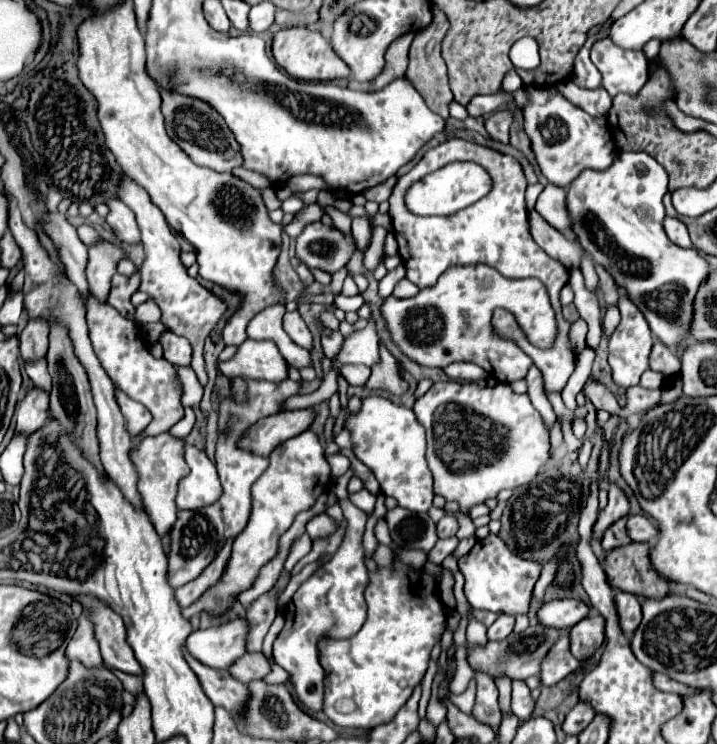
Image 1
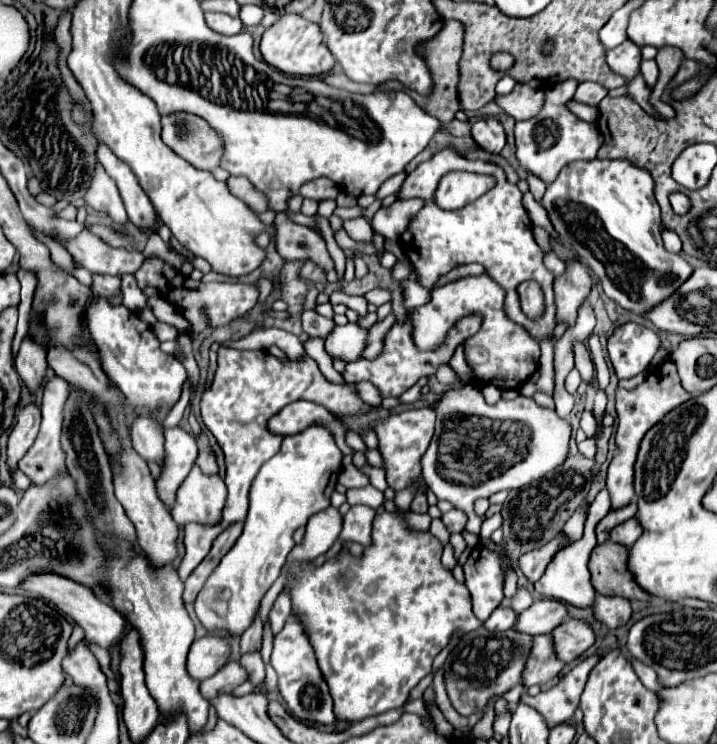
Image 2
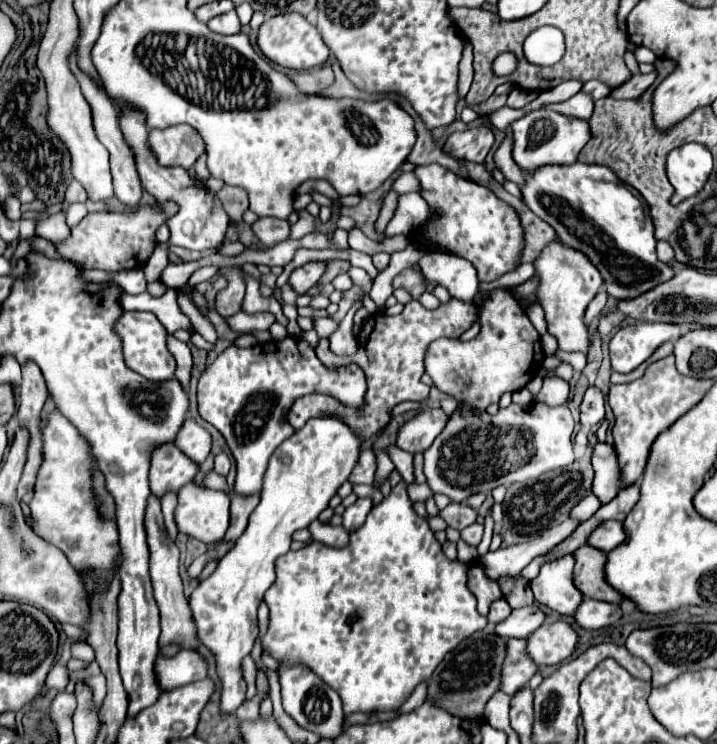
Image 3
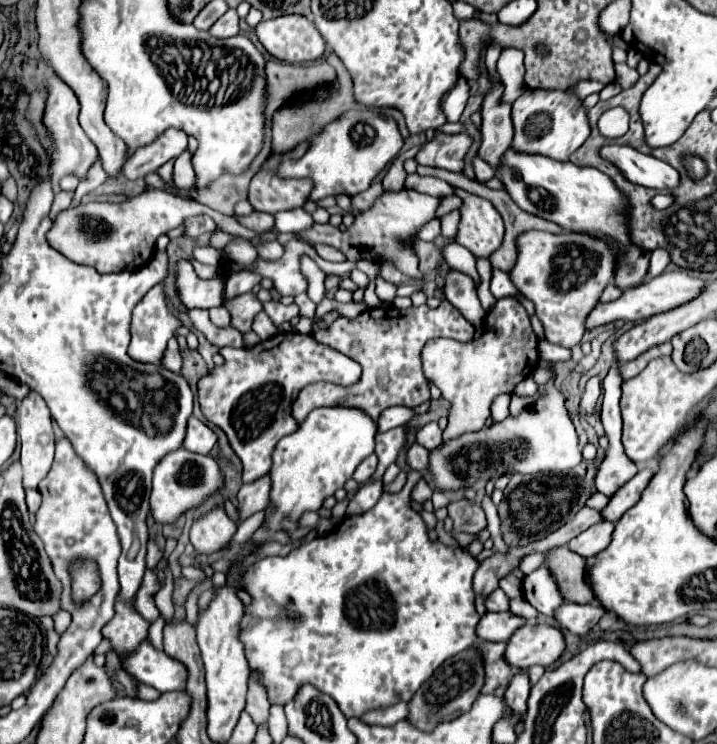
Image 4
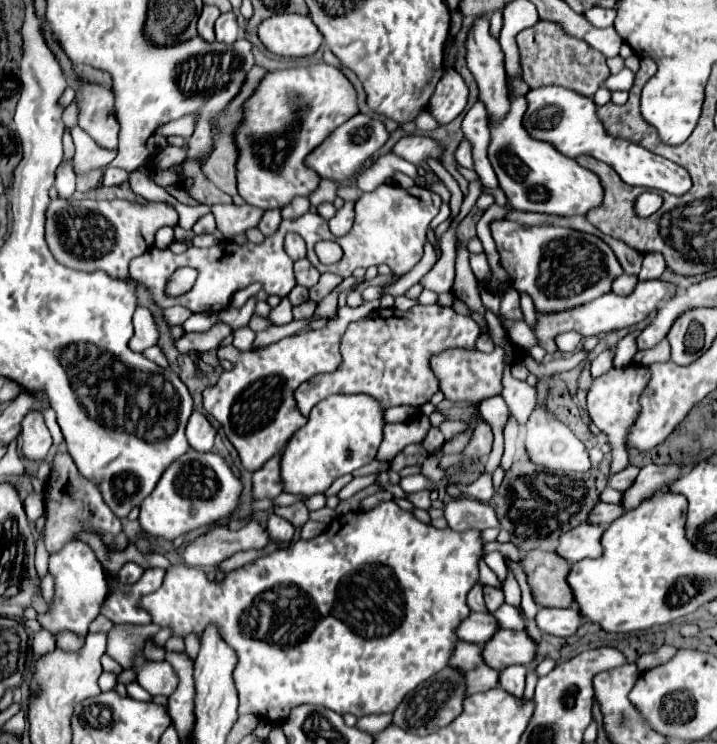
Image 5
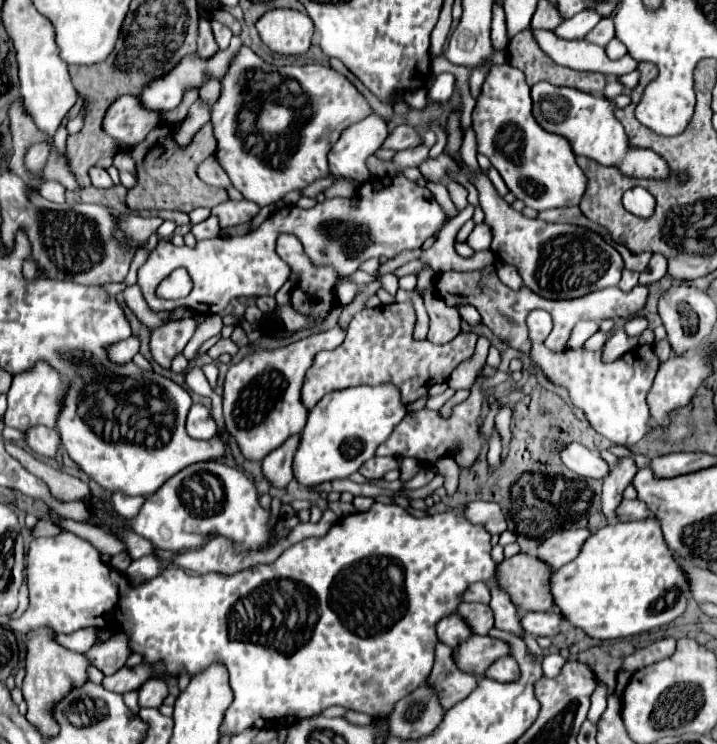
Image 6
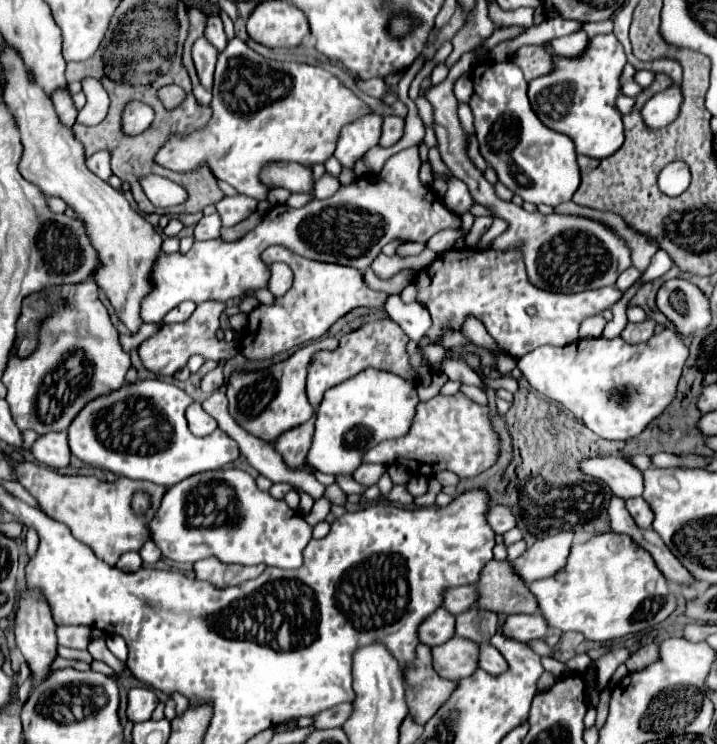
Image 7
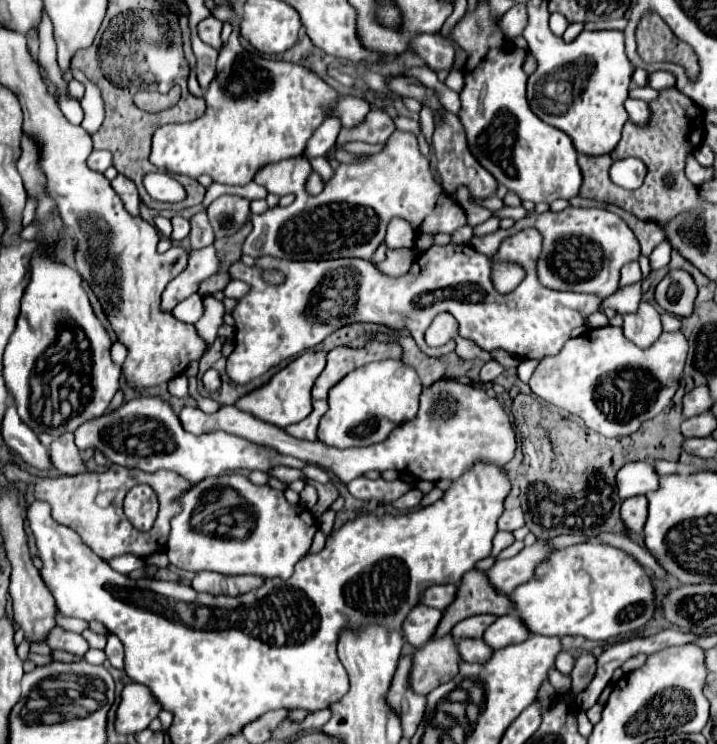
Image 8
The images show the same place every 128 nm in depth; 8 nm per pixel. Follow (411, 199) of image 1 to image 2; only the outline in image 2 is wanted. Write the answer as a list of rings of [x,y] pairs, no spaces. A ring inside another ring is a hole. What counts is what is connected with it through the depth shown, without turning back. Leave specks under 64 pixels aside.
[[[453,171],[442,177],[435,193],[435,202],[444,210],[464,208],[496,184],[492,176],[474,172]],[[412,198],[406,202],[394,202],[388,208],[380,208],[374,218],[372,218],[372,228],[378,230],[384,238],[396,240],[398,234],[402,234],[402,230],[406,228],[406,218],[410,218],[410,214],[416,214],[418,210],[424,208],[424,200],[422,198]]]

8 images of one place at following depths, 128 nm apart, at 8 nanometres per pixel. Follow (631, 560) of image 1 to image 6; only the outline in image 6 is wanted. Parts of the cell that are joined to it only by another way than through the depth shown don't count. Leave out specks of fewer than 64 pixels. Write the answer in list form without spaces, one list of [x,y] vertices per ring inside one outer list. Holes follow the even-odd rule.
[[[524,552],[498,564],[498,584],[510,594],[512,602],[526,612],[556,610],[550,592],[550,578],[550,566],[538,556]]]

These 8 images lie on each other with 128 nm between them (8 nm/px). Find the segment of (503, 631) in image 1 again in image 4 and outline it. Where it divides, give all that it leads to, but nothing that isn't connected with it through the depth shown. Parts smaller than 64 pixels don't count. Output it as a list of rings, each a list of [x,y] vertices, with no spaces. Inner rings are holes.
[[[498,588],[486,598],[486,608],[488,612],[506,612],[508,610],[508,598],[506,594]]]

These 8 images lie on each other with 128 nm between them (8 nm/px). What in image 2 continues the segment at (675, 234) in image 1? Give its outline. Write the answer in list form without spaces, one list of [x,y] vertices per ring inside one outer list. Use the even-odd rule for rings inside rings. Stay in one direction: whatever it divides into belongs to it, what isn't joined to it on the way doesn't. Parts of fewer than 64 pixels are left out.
[[[662,230],[662,240],[664,240],[664,246],[666,246],[666,250],[670,250],[670,252],[682,252],[682,240],[680,240],[680,236],[674,232],[674,230]]]

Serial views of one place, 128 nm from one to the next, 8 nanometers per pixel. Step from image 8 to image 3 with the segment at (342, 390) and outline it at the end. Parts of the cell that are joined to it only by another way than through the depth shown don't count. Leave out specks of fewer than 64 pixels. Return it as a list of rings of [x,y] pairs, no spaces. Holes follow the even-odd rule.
[[[312,418],[304,428],[296,430],[290,440],[282,442],[268,462],[260,502],[250,514],[248,528],[228,554],[218,562],[216,572],[202,580],[190,594],[190,608],[198,626],[198,638],[210,648],[217,665],[220,684],[220,708],[234,714],[246,698],[247,684],[241,663],[258,637],[258,604],[272,586],[274,562],[286,554],[292,534],[308,528],[318,514],[328,508],[330,498],[348,480],[360,454],[360,442],[350,428],[338,418]]]

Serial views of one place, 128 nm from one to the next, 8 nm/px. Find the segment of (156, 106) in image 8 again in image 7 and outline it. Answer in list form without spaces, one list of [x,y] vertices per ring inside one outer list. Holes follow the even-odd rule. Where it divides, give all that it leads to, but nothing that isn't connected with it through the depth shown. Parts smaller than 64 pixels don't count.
[[[170,84],[170,86],[164,86],[162,90],[158,90],[158,98],[162,100],[164,108],[172,110],[186,100],[186,92],[184,92],[184,88],[180,88],[176,84]]]

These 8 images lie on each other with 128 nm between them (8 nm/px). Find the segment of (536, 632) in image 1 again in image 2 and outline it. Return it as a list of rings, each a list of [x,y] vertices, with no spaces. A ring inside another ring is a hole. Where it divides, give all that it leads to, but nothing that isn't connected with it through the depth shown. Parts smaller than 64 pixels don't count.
[[[484,626],[464,634],[444,662],[446,690],[454,710],[460,716],[470,716],[484,708],[490,696],[502,696],[522,682],[526,662],[530,658],[534,636],[522,634],[516,628],[502,634],[490,634]]]

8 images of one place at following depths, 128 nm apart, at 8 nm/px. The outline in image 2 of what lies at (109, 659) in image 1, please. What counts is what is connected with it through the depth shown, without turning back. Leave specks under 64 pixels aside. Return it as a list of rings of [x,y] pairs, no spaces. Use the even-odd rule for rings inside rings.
[[[40,574],[34,578],[26,578],[26,582],[22,582],[22,588],[26,592],[30,592],[36,598],[46,600],[50,606],[58,608],[62,614],[66,614],[68,618],[72,618],[76,624],[82,626],[86,640],[98,644],[104,650],[118,650],[122,646],[122,640],[126,636],[126,622],[124,618],[112,610],[112,606],[108,606],[106,602],[102,602],[90,588],[78,584],[78,582],[70,582],[68,578],[56,576],[56,574]]]

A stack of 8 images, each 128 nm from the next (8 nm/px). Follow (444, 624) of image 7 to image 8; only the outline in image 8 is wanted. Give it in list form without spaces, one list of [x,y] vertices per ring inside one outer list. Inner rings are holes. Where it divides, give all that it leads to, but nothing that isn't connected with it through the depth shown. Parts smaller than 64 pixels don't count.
[[[422,604],[410,612],[410,618],[406,618],[402,632],[414,648],[420,648],[434,638],[440,620],[442,620],[442,610],[434,610],[432,606]]]

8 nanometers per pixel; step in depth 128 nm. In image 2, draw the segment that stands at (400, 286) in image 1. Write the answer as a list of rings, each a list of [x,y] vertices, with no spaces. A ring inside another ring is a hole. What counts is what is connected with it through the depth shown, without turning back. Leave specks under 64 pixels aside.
[[[404,280],[404,282],[400,282],[400,286],[402,286],[402,296],[404,296],[404,306],[408,310],[426,304],[428,298],[430,298],[430,292],[428,290],[422,290],[422,286],[418,286],[416,282]]]

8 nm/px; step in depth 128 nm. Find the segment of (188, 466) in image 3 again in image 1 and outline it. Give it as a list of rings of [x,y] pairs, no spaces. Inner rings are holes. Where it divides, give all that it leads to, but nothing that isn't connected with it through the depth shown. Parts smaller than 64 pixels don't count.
[[[116,388],[116,402],[124,414],[130,434],[138,434],[150,424],[150,412],[146,410],[146,406],[134,402],[132,398],[126,398],[126,394],[120,388]]]

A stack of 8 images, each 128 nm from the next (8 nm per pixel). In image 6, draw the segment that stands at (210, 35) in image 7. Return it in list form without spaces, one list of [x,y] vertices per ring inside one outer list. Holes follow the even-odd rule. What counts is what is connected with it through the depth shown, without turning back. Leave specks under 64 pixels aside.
[[[212,20],[212,32],[214,32],[214,38],[216,38],[216,42],[218,42],[218,46],[220,46],[222,50],[230,46],[230,40],[232,40],[232,32],[230,32],[230,28],[226,28],[224,24]]]

